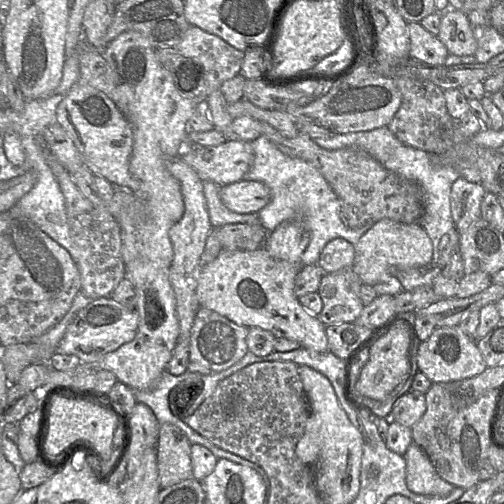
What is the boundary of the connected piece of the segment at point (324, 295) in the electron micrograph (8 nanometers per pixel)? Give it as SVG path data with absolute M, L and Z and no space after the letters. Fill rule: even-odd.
M353 268L325 273L318 293L323 300L323 309L318 315L324 325L354 322L364 303L359 297L362 282Z

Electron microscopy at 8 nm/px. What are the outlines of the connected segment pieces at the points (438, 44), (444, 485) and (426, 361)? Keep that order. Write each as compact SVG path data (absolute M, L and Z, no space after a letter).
M410 22L408 24L408 32L410 59L429 66L445 65L450 53L437 35L426 30L420 22Z
M411 442L405 454L406 483L418 494L444 497L451 493L454 485L442 479L425 451Z
M459 326L436 327L426 341L421 341L418 348L417 364L434 383L448 383L481 374L486 368L486 362L475 340L466 335Z

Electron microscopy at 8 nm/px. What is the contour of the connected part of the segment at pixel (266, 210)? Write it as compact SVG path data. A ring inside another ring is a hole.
M265 136L250 141L254 155L246 180L259 181L271 191L269 203L259 211L262 226L272 232L284 221L297 221L308 232L310 240L300 259L304 266L315 264L328 242L344 238L354 246L369 227L352 229L340 216L340 203L323 174L312 164L283 154Z

